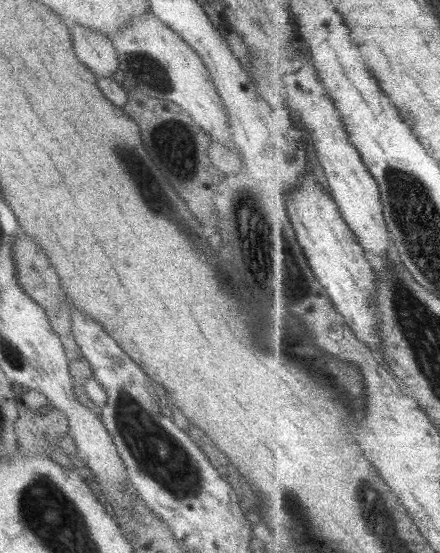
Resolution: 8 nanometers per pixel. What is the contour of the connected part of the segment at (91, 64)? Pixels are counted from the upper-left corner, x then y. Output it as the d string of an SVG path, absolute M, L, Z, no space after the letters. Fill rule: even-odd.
M74 26L70 34L72 34L72 46L76 52L76 58L86 68L90 68L96 78L117 76L118 59L108 38L104 38L100 34L92 34L80 26ZM114 70L116 70L116 74L112 74Z

